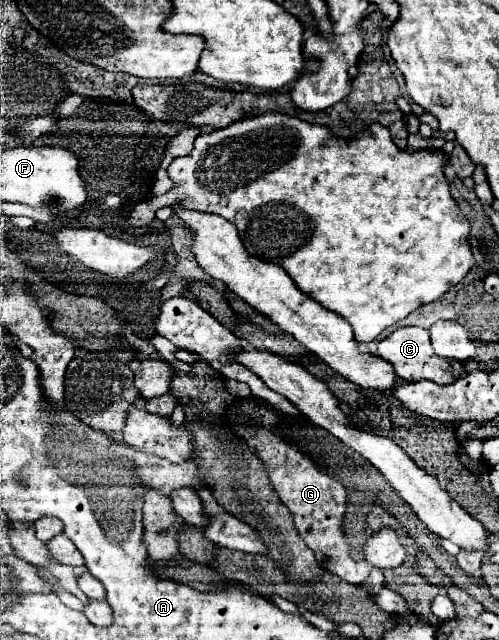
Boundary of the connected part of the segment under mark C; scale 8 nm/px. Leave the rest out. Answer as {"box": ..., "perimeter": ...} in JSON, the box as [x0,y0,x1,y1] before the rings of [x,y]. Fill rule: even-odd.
{"box":[378,328,464,384],"perimeter":[[[398,328],[396,332],[392,332],[390,336],[386,336],[384,340],[378,342],[378,356],[388,360],[396,374],[406,380],[406,382],[420,382],[420,380],[430,380],[436,384],[450,384],[454,380],[458,380],[464,374],[464,366],[462,362],[456,360],[446,360],[434,354],[432,346],[430,346],[430,336],[424,328]]]}

